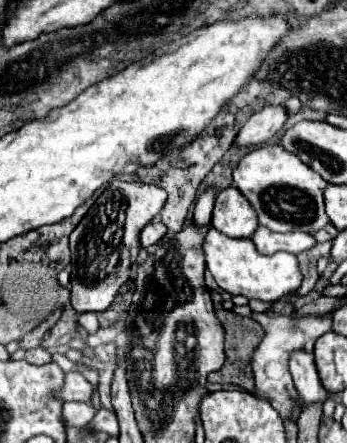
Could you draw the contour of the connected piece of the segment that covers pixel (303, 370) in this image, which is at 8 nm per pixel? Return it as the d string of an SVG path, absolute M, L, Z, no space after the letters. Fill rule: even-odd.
M294 351L290 355L288 365L290 365L290 373L292 373L298 393L302 395L302 399L306 399L308 405L312 405L316 401L326 401L326 389L322 387L322 383L318 379L312 353Z

